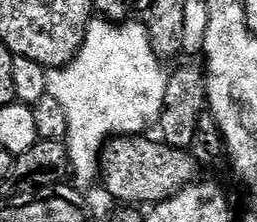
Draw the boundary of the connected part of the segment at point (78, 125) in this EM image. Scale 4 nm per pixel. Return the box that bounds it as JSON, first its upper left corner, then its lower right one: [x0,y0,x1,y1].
[46,17,170,189]

